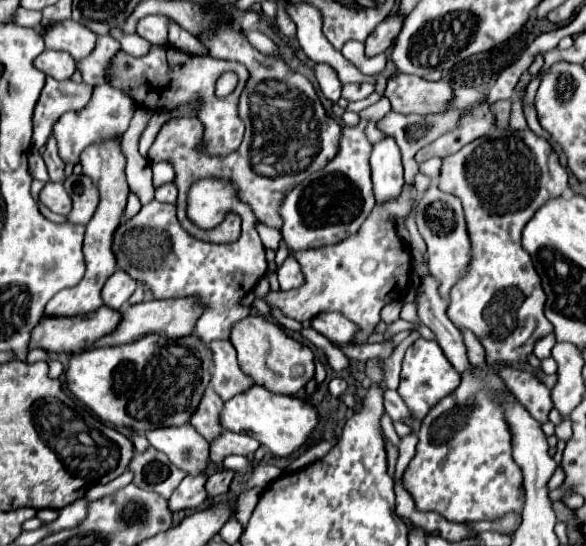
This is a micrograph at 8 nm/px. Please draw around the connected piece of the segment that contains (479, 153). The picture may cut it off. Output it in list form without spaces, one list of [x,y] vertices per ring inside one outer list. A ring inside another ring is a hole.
[[[491,129],[485,137],[479,137],[459,149],[453,155],[443,159],[439,177],[439,189],[453,193],[461,199],[467,231],[471,239],[471,261],[465,269],[465,275],[451,289],[451,303],[447,309],[449,319],[457,327],[465,327],[475,333],[481,345],[487,351],[487,361],[491,365],[503,363],[511,365],[517,361],[525,361],[529,353],[533,353],[533,345],[537,339],[545,337],[553,331],[549,319],[545,317],[545,293],[541,289],[539,275],[531,263],[529,253],[521,247],[521,231],[533,213],[549,201],[549,197],[563,195],[567,189],[567,169],[559,163],[559,155],[551,147],[551,143],[531,129],[515,131],[507,129]]]

